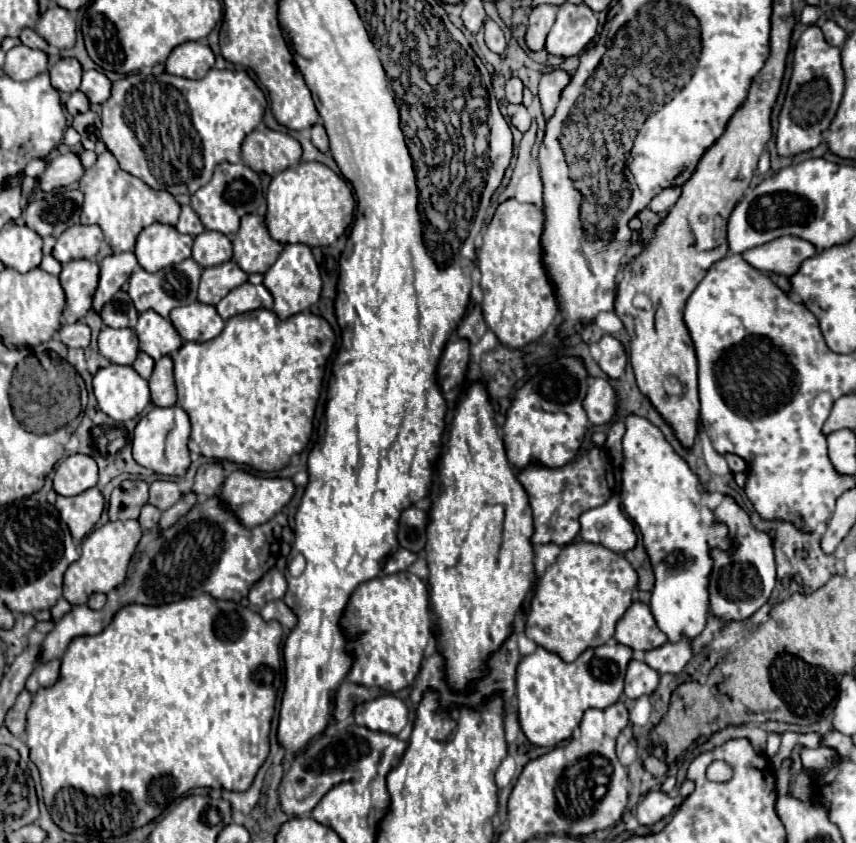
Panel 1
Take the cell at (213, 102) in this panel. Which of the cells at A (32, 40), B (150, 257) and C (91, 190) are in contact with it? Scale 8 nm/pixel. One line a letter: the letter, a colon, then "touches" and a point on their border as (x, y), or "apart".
A: apart
B: apart
C: touches (136, 176)

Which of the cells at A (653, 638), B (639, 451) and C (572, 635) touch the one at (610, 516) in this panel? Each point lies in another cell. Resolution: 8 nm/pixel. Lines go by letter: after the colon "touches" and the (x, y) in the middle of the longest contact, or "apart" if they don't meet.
A: apart
B: touches (626, 515)
C: touches (600, 545)

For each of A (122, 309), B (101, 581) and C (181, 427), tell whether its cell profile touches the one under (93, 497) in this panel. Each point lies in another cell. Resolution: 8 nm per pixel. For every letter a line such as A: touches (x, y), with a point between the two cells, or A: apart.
A: apart
B: touches (86, 536)
C: apart

